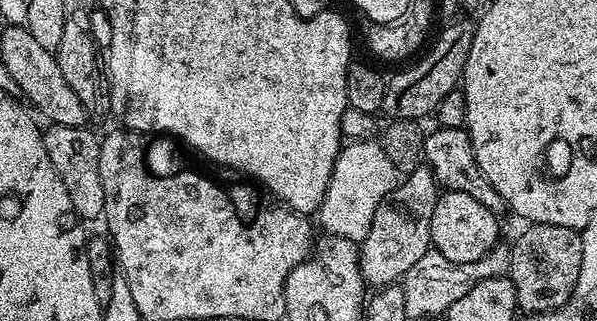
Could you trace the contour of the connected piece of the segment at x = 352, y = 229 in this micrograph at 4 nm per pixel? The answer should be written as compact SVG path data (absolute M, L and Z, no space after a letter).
M346 142L337 155L327 193L319 208L322 225L330 231L330 236L339 239L365 239L371 229L375 209L392 193L398 182L399 173L395 165L391 165L391 157L387 157L380 142Z

